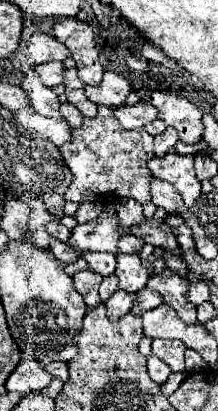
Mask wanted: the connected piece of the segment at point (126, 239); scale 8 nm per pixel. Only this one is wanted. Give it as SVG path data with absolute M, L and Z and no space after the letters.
M127 233L117 241L117 247L119 247L119 253L139 253L143 247L143 241Z

